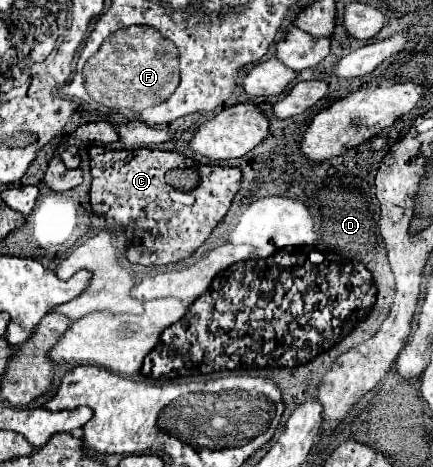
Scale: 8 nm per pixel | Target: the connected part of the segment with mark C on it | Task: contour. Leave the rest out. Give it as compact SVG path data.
M92 147L90 149L90 167L92 167L92 189L90 189L90 203L92 203L92 209L96 215L108 215L112 219L116 219L120 225L126 227L126 235L128 239L132 237L140 237L142 239L142 245L128 245L128 259L132 263L140 263L140 265L166 265L166 263L178 263L186 257L190 257L212 233L212 229L224 221L224 215L228 213L236 193L240 191L240 181L242 181L242 171L238 167L218 167L218 165L200 165L200 177L202 177L202 183L198 185L198 189L194 191L178 191L178 189L172 189L166 181L164 181L164 175L166 175L166 169L172 169L168 167L168 159L166 157L172 157L172 155L178 155L174 151L158 151L158 149L102 149L102 147Z

